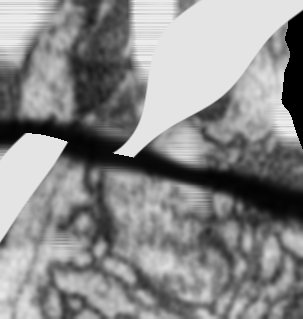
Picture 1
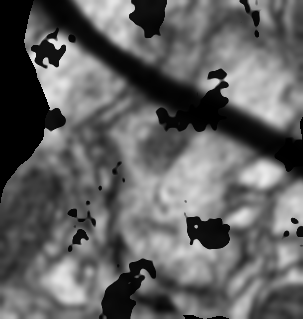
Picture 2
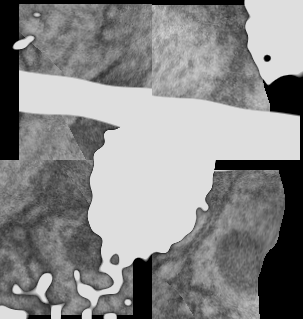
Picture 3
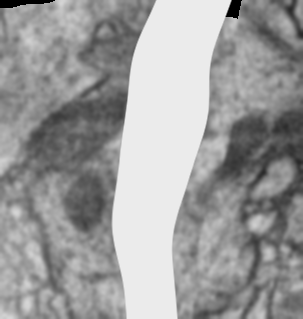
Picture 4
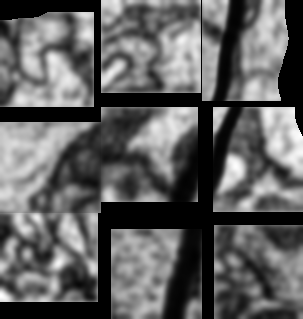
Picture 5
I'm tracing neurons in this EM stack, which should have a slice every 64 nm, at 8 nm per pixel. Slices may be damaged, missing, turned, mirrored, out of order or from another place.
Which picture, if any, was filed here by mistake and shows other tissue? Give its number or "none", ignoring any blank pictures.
none

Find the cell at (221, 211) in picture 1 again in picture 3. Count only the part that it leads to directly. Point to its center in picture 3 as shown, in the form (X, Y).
(168, 271)

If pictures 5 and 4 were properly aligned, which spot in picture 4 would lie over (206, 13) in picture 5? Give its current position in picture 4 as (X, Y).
(261, 18)

